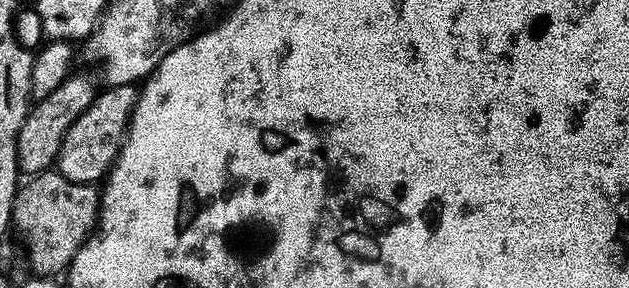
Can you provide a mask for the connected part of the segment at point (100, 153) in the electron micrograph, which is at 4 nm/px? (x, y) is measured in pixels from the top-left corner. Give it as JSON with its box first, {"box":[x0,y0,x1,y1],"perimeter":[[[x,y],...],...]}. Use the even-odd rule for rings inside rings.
{"box":[55,83,138,185],"perimeter":[[[124,83],[118,87],[106,86],[92,105],[79,116],[75,125],[67,131],[55,164],[56,170],[60,171],[63,177],[67,177],[67,181],[97,185],[108,176],[125,143],[129,119],[136,109],[138,96],[138,88],[132,83]]]}

